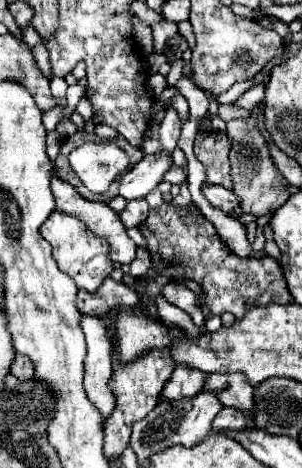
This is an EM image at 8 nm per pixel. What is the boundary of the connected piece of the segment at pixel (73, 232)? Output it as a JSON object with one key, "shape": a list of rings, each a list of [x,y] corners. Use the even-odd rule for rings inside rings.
{"shape":[[[54,210],[50,214],[50,218],[42,224],[40,236],[52,246],[52,258],[56,260],[58,268],[64,274],[68,274],[76,282],[78,288],[94,292],[102,284],[102,280],[112,272],[112,260],[108,258],[108,244],[106,244],[106,240],[102,240],[100,236],[90,232],[86,228],[86,224],[82,224],[74,216]]]}

